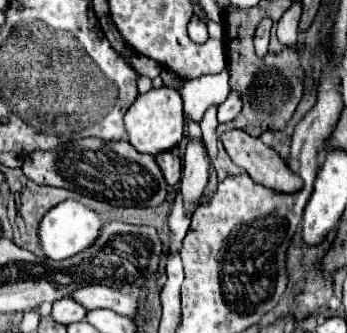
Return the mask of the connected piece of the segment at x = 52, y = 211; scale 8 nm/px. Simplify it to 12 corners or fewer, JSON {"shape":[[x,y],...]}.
{"shape":[[75,200],[37,228],[47,258],[65,260],[95,242],[103,220]]}

